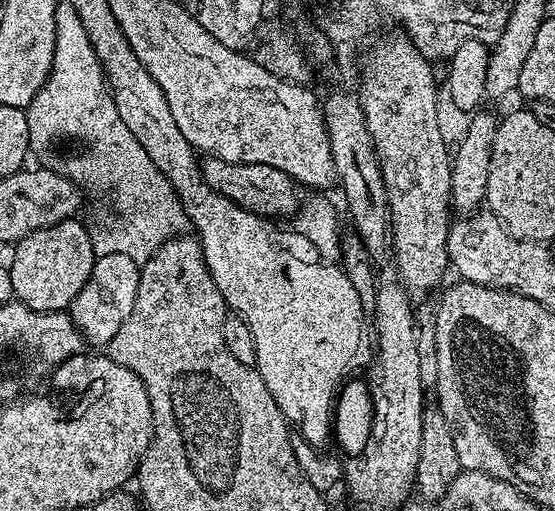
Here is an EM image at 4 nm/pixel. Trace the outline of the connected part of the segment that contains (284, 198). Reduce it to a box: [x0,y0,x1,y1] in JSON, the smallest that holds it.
[201,156,301,220]

